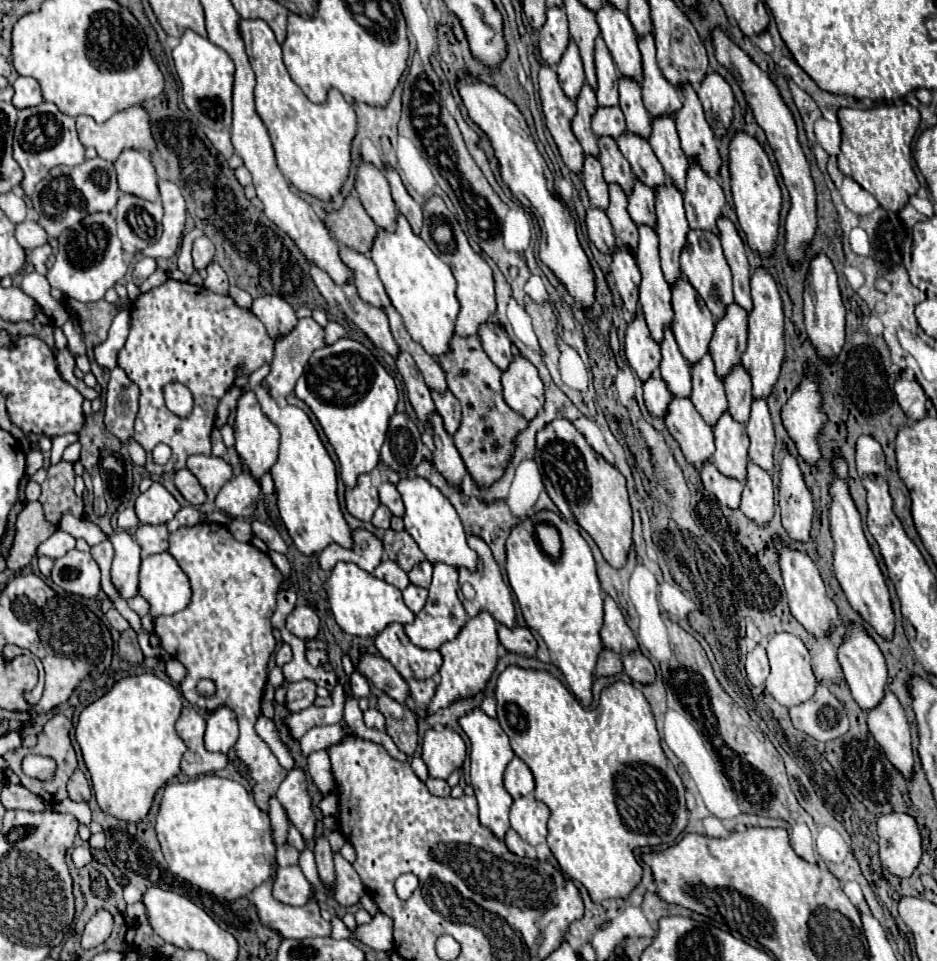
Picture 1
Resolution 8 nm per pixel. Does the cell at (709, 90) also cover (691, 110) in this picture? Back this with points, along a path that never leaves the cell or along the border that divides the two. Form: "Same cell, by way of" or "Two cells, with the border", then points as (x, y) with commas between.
Two cells, with the border (696, 87), (706, 121), (708, 121), (708, 125), (712, 128), (715, 138), (718, 139)

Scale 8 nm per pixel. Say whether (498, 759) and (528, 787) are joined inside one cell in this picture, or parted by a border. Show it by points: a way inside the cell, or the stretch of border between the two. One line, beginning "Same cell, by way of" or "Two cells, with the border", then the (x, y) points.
Two cells, with the border (513, 799), (504, 787), (504, 771), (508, 763), (515, 756)

